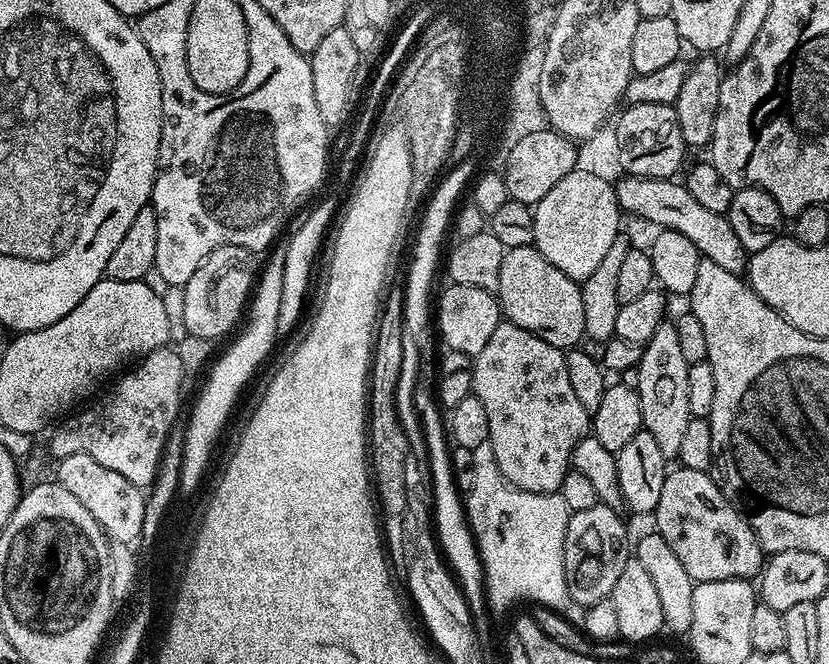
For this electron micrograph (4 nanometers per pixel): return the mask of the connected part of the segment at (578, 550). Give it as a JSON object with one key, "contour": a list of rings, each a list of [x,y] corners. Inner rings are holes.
{"contour":[[[595,504],[590,510],[578,510],[568,517],[566,538],[564,539],[564,573],[568,583],[568,594],[574,605],[589,606],[602,599],[611,597],[614,582],[618,582],[618,574],[622,574],[625,564],[630,559],[630,552],[624,549],[624,524],[620,521],[621,513],[607,504]]]}

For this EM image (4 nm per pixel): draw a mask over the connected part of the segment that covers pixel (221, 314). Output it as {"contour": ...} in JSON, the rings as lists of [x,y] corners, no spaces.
{"contour":[[[222,246],[206,257],[198,266],[198,270],[194,270],[192,277],[182,285],[182,314],[186,314],[186,330],[189,336],[216,342],[219,341],[219,336],[226,335],[236,323],[241,323],[258,280],[256,260],[257,253],[251,252],[249,248]]]}

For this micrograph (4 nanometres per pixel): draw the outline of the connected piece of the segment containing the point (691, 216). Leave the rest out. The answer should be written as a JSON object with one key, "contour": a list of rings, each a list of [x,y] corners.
{"contour":[[[621,175],[621,180],[615,181],[616,197],[620,203],[621,209],[632,216],[637,216],[640,220],[649,220],[652,224],[657,224],[657,229],[663,230],[669,228],[678,234],[686,234],[690,242],[700,251],[703,259],[722,266],[722,270],[730,270],[730,274],[741,275],[747,269],[750,253],[738,242],[738,234],[734,234],[734,226],[730,226],[728,217],[725,214],[714,214],[714,210],[705,210],[703,206],[698,206],[698,201],[690,195],[690,190],[679,179],[669,178],[659,180],[658,178],[642,178],[641,176]]]}

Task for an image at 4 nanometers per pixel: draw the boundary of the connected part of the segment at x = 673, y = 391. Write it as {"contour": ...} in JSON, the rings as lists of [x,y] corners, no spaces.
{"contour":[[[675,323],[659,324],[648,343],[644,345],[644,353],[638,365],[636,392],[642,402],[643,431],[649,432],[654,442],[658,442],[658,450],[662,450],[665,458],[678,457],[682,434],[686,434],[686,426],[693,418],[690,398],[686,394],[687,373],[688,363],[686,358],[682,358]]]}

